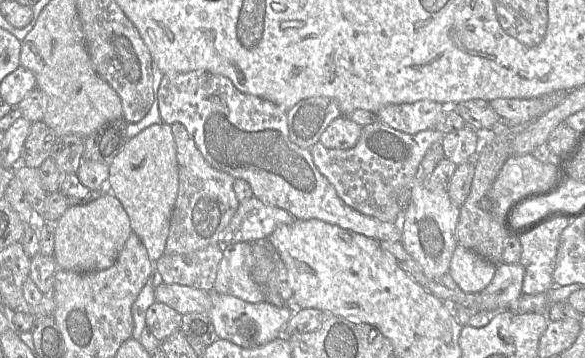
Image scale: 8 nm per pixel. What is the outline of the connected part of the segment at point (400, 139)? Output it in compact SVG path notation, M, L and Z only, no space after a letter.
M375 122L362 127L358 142L350 149L329 149L318 142L308 150L310 150L315 166L333 185L337 195L345 204L380 221L400 223L403 211L398 203L399 190L404 187L410 187L411 190L418 167L427 150L434 143L441 143L444 136L443 132L435 129L408 134L382 122Z

